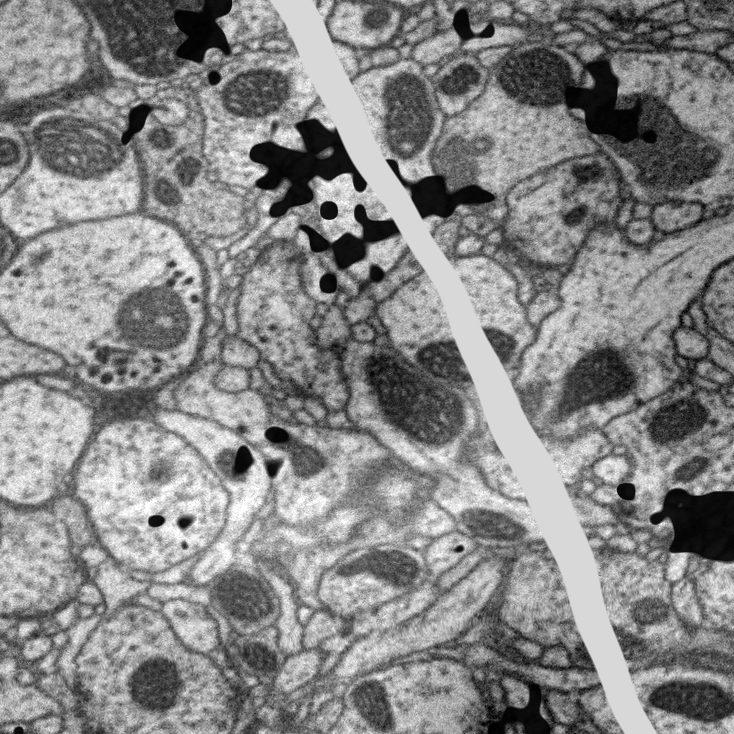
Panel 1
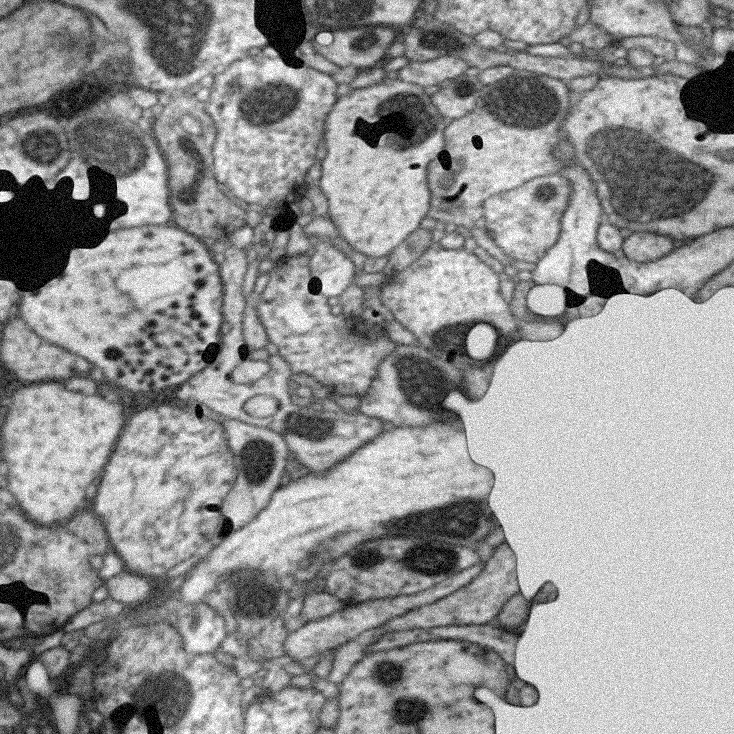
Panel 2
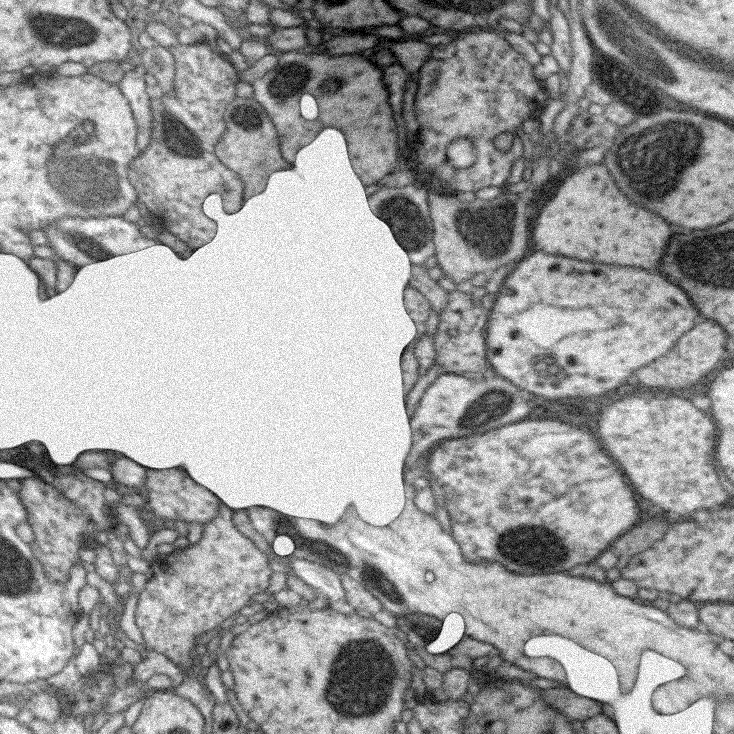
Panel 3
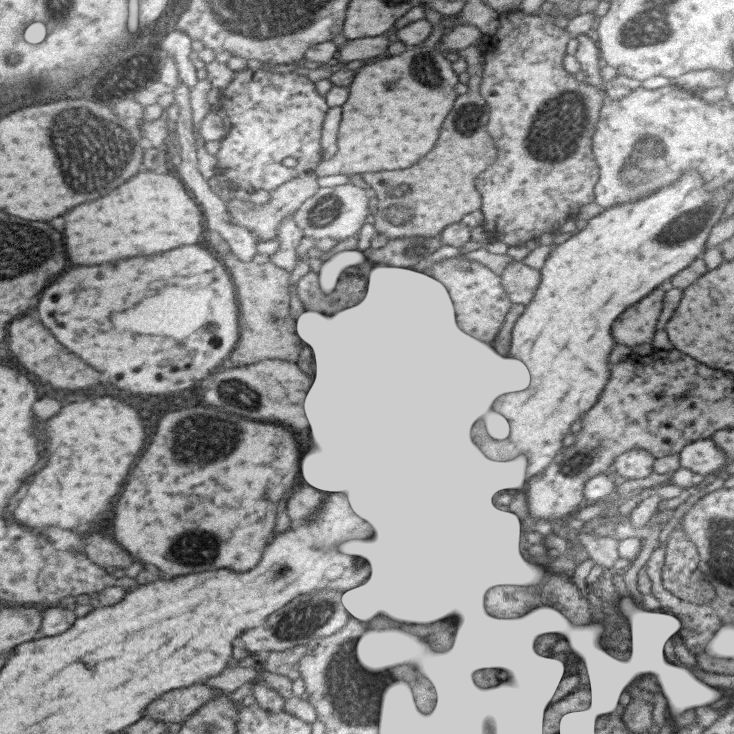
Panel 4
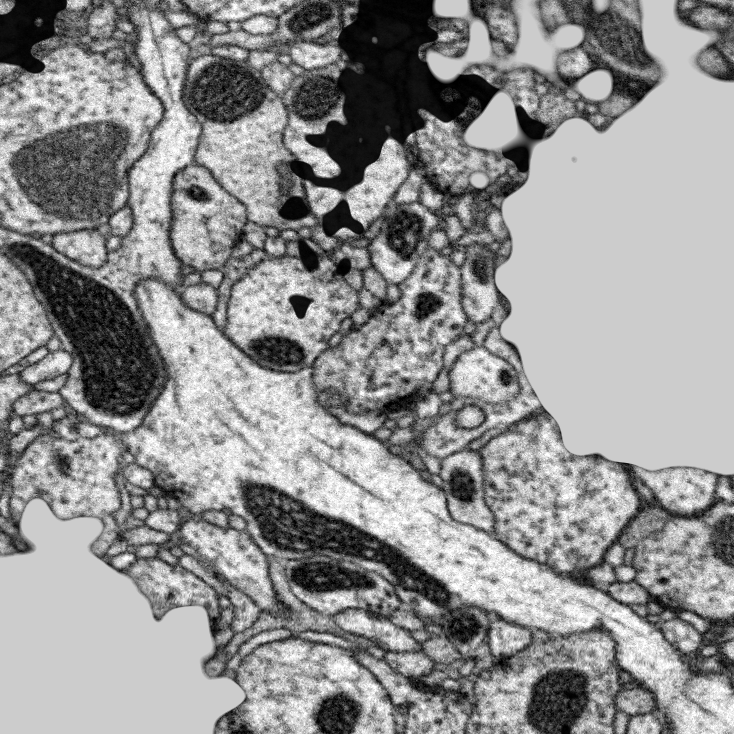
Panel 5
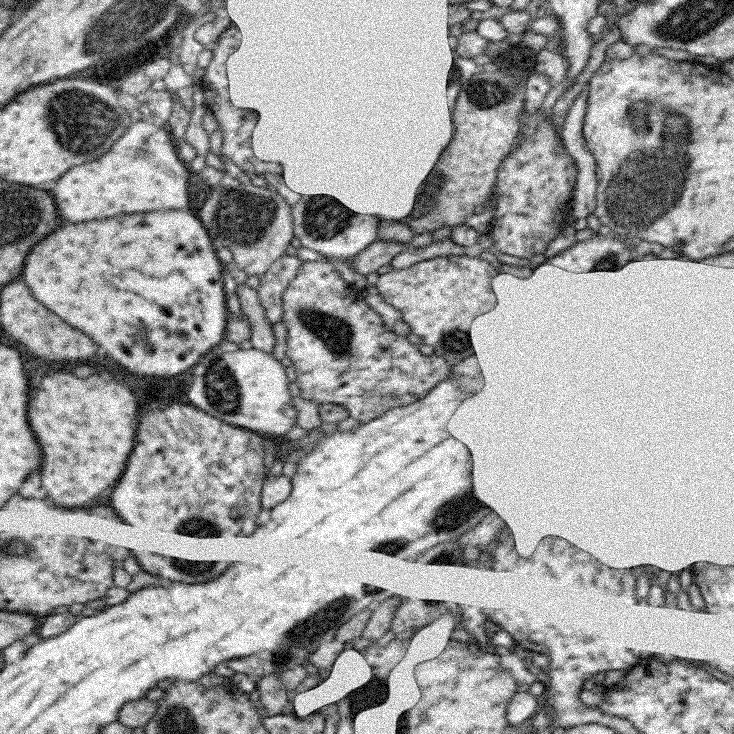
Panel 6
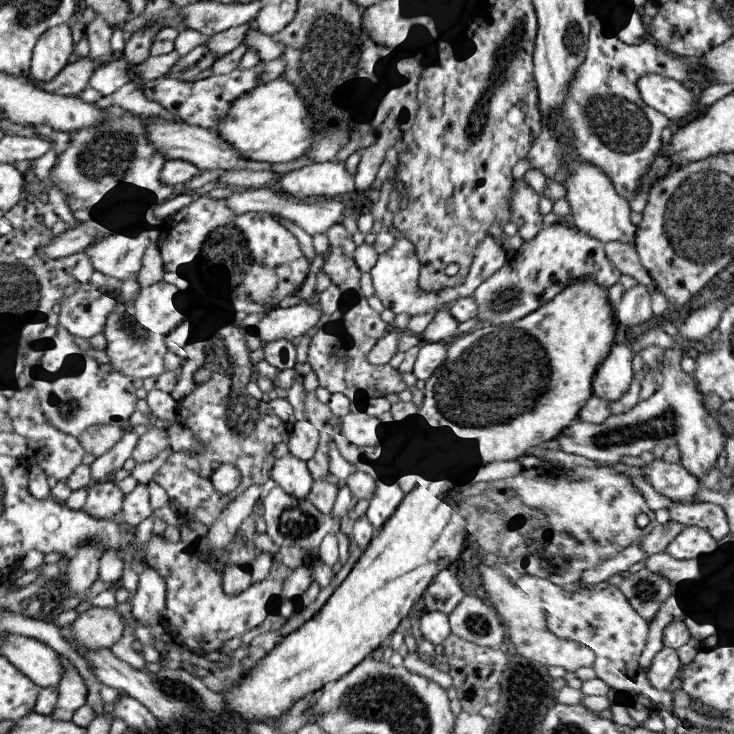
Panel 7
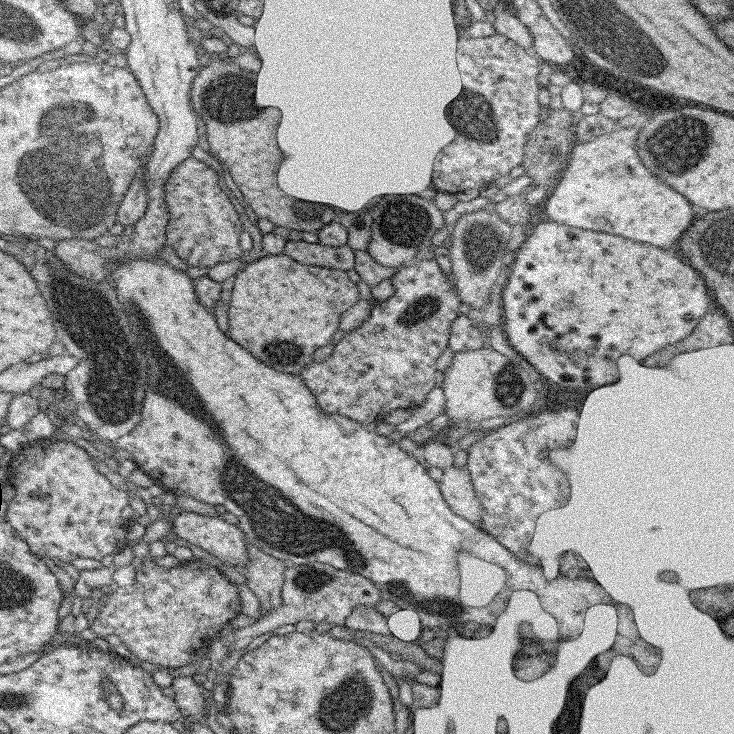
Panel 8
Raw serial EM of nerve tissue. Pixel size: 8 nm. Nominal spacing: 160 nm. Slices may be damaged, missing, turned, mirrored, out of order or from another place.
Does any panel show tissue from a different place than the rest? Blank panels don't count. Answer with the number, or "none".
7

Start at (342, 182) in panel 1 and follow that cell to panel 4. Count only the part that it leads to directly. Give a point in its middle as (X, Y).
(393, 110)

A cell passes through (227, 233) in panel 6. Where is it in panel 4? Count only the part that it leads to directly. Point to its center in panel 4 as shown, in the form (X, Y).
(264, 220)

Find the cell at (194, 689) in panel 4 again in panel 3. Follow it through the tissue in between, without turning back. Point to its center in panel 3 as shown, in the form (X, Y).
(578, 706)

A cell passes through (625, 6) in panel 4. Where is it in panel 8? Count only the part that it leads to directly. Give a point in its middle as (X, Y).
(15, 25)

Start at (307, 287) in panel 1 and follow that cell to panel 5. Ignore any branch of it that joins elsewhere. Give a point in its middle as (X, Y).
(396, 252)

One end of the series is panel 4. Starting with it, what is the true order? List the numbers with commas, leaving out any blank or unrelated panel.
4, 3, 6, 8, 5, 2, 1

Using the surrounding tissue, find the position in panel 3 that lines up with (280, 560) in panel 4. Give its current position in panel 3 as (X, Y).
(441, 565)

